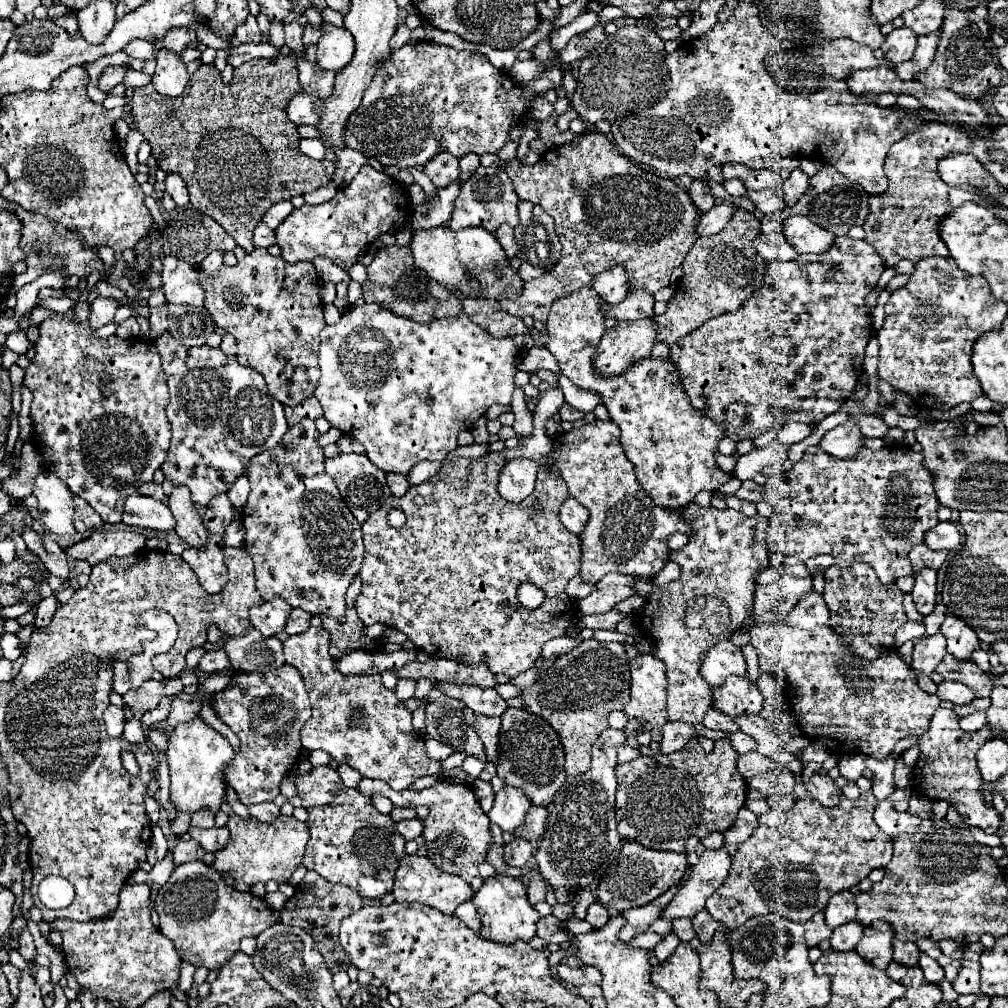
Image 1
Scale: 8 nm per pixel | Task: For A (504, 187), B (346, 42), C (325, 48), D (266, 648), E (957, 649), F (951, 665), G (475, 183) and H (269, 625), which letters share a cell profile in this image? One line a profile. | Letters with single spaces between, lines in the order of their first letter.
A G
B C
D
E
F
H

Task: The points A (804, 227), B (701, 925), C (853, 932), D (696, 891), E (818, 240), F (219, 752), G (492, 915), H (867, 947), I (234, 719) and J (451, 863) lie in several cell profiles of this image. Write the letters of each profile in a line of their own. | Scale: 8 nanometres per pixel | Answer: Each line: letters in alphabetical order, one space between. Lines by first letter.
A E
B
C
D
F
G
H
I
J

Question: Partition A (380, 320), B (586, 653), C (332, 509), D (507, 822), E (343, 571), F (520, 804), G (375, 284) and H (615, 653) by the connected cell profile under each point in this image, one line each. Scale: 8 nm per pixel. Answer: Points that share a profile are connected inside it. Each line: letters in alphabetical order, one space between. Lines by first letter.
A
B H
C E
D F
G

